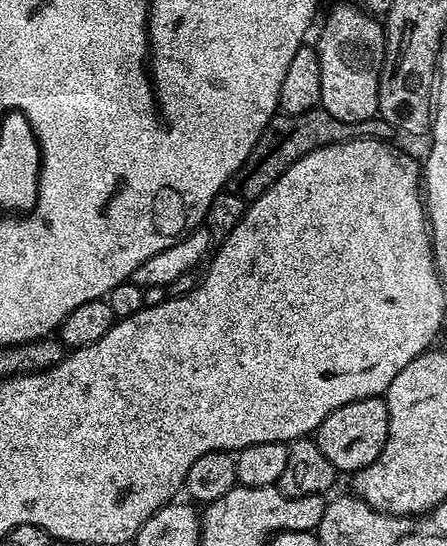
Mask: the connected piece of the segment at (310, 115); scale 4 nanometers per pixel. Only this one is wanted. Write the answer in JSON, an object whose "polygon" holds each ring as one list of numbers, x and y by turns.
{"polygon":[[321,106,308,110,304,114,276,114,268,122,268,126,260,134,258,141,252,146,252,150,247,154,246,161,238,167,236,174,232,174,228,190,236,194,244,201,255,200,292,166,304,154,312,154,312,150,320,150,329,144,339,144,345,140,384,140,393,141,396,136,396,130,380,115,368,118,364,123,357,125,345,124,332,114,328,114]]}

